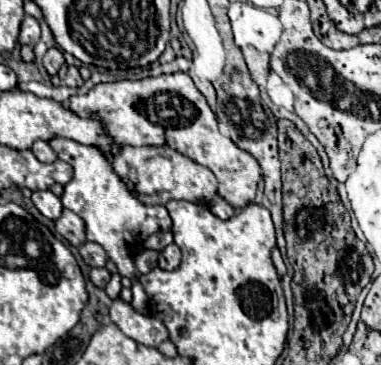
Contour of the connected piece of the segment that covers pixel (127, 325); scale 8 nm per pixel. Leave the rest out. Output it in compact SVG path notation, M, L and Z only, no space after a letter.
M119 298L113 300L109 316L129 338L139 344L157 348L163 340L169 340L169 330L165 324L161 324L161 320L137 312L129 302L123 302Z

